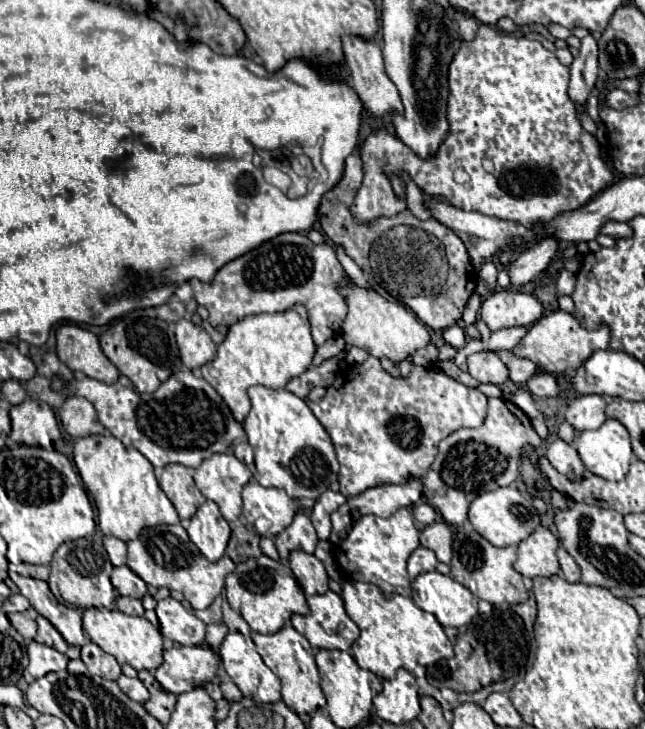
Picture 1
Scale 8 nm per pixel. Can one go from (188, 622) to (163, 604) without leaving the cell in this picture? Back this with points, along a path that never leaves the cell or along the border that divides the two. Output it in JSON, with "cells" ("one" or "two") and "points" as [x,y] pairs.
{"cells":"one","points":[[178,608]]}

